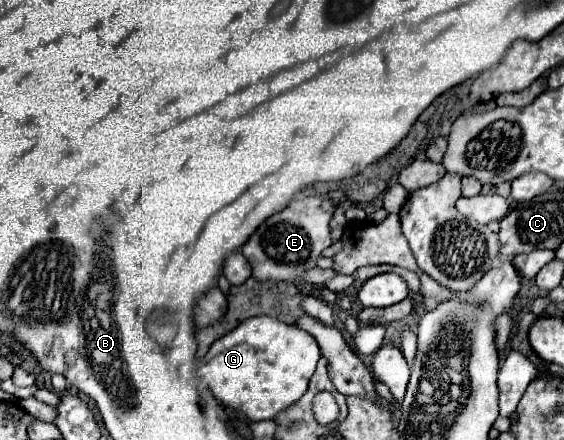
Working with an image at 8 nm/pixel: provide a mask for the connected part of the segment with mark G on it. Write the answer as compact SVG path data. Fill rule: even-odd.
M258 316L244 320L238 328L216 340L210 346L206 358L200 360L198 372L208 380L212 394L224 408L244 414L250 422L260 422L260 420L274 420L276 414L290 408L294 402L298 402L304 396L310 378L316 370L318 358L320 358L320 348L308 332L304 332L298 326L288 326L270 316Z

